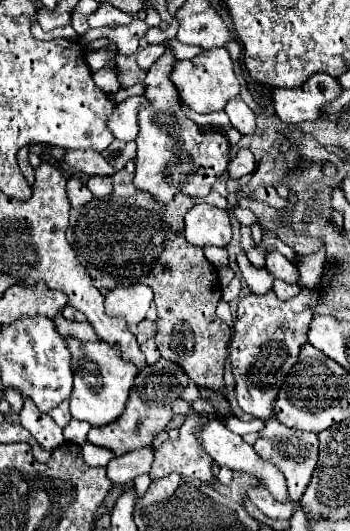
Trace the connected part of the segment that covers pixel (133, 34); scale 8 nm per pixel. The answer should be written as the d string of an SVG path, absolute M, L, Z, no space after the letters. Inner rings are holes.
M134 18L134 22L130 25L108 26L105 28L90 28L86 36L81 36L80 39L86 42L99 38L108 38L116 44L118 52L124 56L132 56L138 50L138 42L140 38L146 34L148 26L144 20Z

